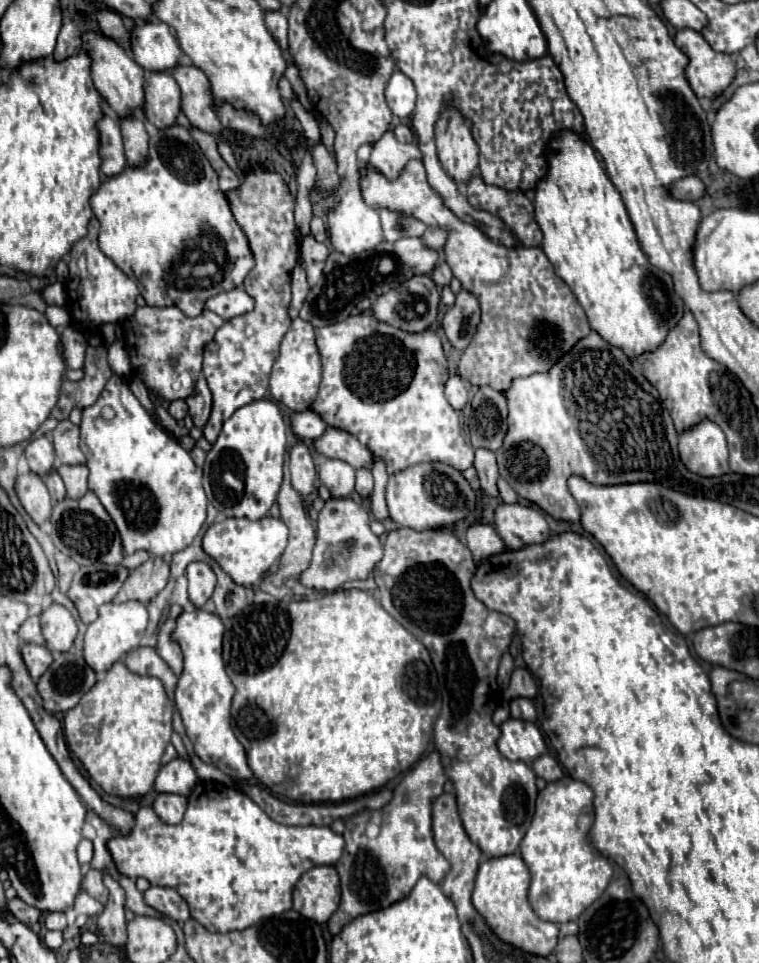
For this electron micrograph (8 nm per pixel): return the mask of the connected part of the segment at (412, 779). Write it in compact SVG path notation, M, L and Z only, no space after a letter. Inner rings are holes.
M433 751L401 779L391 803L379 811L365 809L345 819L345 851L335 865L341 879L341 905L329 919L329 931L333 935L355 917L383 909L407 897L417 879L423 875L435 883L443 881L449 871L449 863L433 841L431 801L443 793L445 781L447 775L441 765L439 751ZM369 823L379 825L379 835L373 839L365 835L365 827Z

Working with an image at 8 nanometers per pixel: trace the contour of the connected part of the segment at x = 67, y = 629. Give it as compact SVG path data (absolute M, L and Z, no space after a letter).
M53 603L47 611L43 611L41 627L47 649L51 653L67 653L73 647L73 641L77 637L77 623L65 607Z

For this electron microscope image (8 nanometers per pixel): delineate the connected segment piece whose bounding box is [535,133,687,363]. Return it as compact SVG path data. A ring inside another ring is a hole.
M567 133L567 137L559 141L559 153L551 157L549 169L551 177L547 177L547 181L539 181L539 189L535 189L535 219L543 233L541 247L555 273L569 285L575 299L583 307L591 329L597 331L609 345L621 349L627 359L635 363L637 357L653 353L663 345L669 331L677 327L685 315L685 303L675 291L671 275L651 265L643 253L625 203L589 143L583 145L575 133Z

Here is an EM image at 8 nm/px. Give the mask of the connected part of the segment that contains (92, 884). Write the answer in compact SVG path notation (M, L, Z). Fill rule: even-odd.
M89 869L83 877L83 883L81 883L83 891L89 893L93 899L97 899L99 903L107 903L107 887L103 885L103 875L97 871L97 869Z

